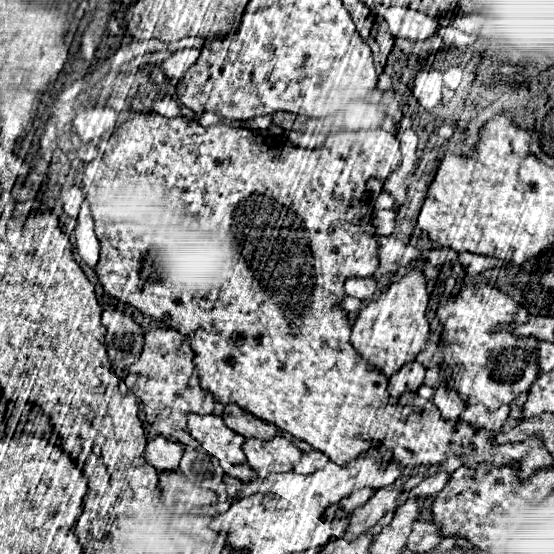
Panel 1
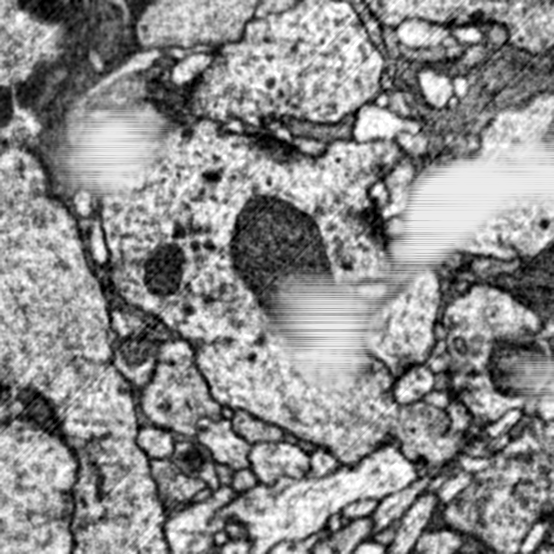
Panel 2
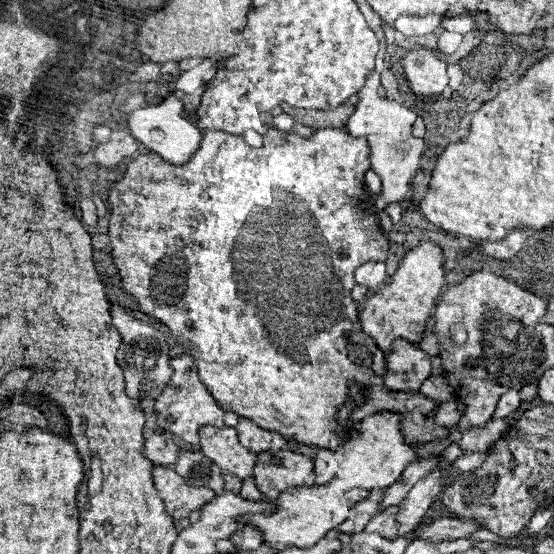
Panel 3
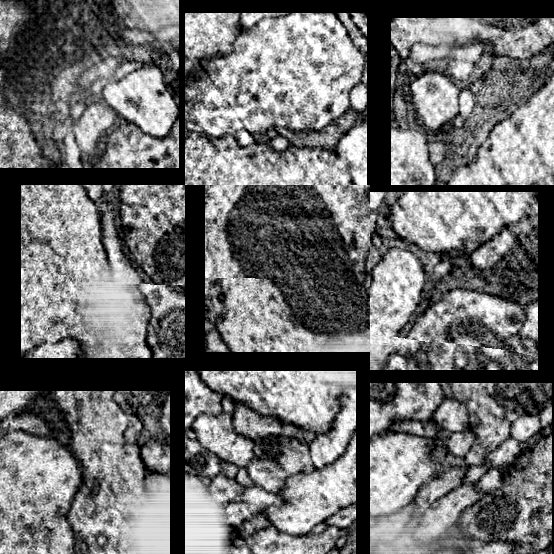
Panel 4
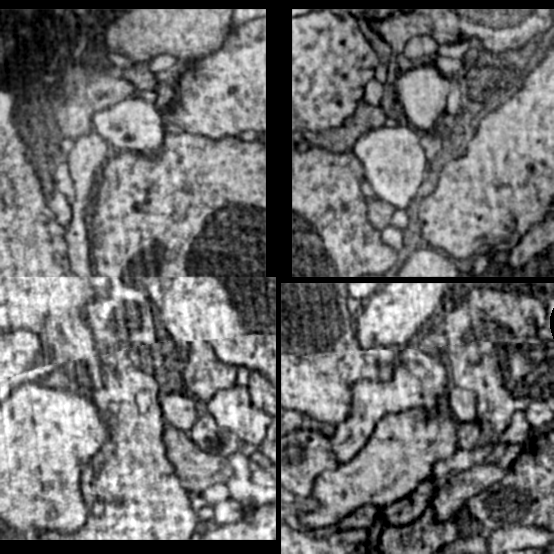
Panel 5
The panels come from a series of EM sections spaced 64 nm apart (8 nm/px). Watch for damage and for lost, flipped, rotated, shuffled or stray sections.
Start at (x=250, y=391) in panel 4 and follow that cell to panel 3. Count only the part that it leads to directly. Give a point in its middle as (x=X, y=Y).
(x=257, y=262)

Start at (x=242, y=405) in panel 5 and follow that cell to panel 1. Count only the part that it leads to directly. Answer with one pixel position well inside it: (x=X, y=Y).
(x=221, y=445)

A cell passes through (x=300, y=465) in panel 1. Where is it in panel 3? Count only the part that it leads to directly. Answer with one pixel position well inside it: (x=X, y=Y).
(x=328, y=466)

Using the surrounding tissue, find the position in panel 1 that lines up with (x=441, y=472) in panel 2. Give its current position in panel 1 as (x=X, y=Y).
(x=432, y=464)

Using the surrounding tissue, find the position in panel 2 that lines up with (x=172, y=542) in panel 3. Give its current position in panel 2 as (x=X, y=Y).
(x=168, y=530)

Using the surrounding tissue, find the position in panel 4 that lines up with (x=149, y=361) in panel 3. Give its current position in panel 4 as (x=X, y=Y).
(x=179, y=340)

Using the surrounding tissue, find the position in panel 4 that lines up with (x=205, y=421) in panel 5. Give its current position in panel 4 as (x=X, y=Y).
(x=190, y=440)

